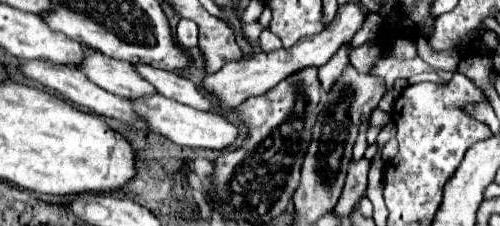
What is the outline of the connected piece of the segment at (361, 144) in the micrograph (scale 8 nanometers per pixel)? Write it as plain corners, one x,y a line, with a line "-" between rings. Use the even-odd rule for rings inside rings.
364,120
364,124
360,126
360,132
358,132
358,138
356,138
356,144
354,144
354,160
362,158
364,152
366,152
366,148
368,148
368,140
366,140
366,130
368,130
368,126
370,126
368,120

